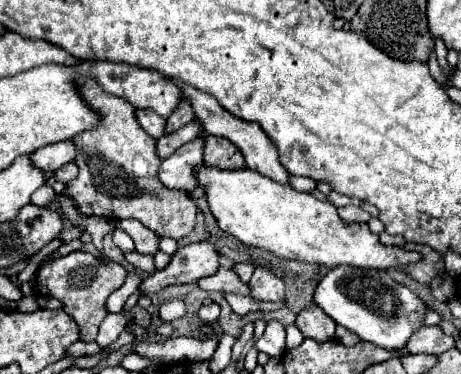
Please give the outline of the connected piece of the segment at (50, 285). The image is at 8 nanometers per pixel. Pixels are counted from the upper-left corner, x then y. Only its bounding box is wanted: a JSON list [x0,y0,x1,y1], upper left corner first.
[36,252,126,342]

